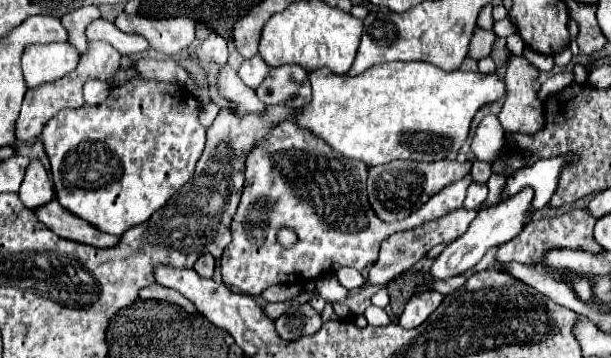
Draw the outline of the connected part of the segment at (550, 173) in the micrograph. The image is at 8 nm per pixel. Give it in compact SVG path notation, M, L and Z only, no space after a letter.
M541 159L531 167L523 167L523 169L515 171L511 177L507 177L507 183L501 191L501 201L513 197L523 187L533 187L535 197L531 201L529 211L533 213L537 209L543 209L547 205L547 199L551 199L551 195L557 187L559 169L563 167L563 163L565 163L565 159Z

